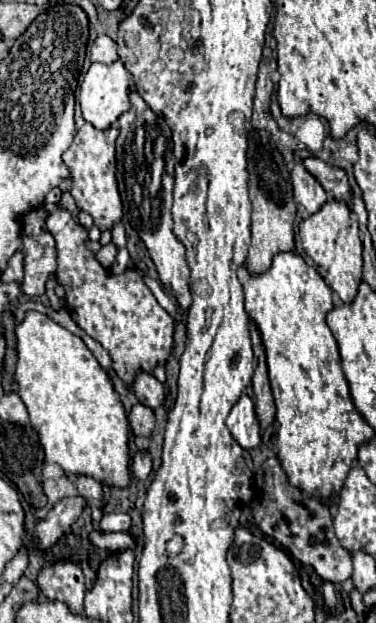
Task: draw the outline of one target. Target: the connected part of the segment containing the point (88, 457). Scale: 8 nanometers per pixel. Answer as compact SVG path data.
M28 311L26 319L16 327L18 337L18 367L16 383L18 393L30 413L30 423L38 431L40 443L46 453L48 463L56 463L70 477L86 475L108 487L128 487L130 483L130 455L128 455L128 417L120 395L114 389L112 379L100 367L96 357L84 345L80 337L54 323L50 317Z

